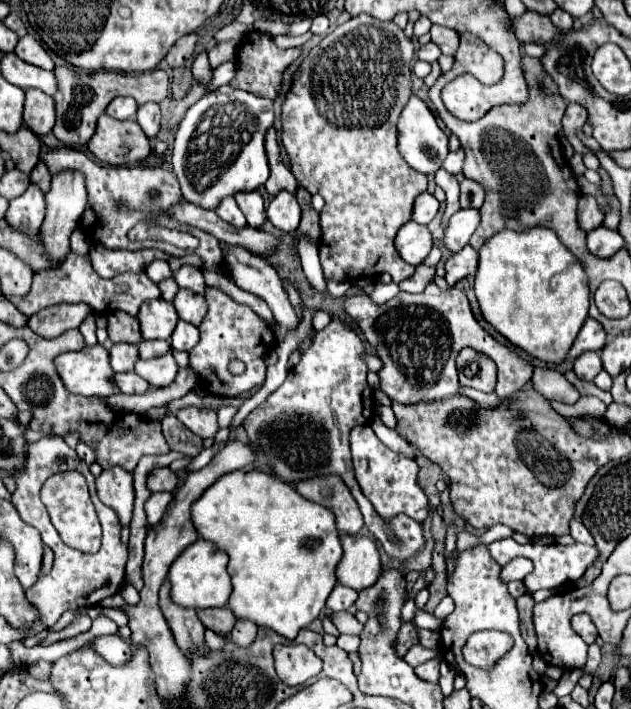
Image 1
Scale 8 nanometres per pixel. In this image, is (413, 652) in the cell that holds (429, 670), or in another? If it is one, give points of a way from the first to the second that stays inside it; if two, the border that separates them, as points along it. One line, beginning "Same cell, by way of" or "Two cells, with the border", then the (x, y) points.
Two cells, with the border (414, 668), (418, 667), (418, 665), (421, 665), (422, 663), (425, 663), (426, 661), (429, 661), (430, 659), (437, 658), (437, 656), (440, 655)

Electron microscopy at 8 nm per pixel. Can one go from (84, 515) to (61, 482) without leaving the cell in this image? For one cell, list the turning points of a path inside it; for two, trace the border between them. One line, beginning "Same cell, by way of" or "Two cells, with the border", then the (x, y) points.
Same cell, by way of (72, 501)

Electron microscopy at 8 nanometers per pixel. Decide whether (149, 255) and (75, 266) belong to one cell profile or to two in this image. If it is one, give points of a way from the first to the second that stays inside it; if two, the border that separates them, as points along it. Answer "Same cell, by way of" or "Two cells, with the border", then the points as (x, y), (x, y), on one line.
Two cells, with the border (89, 257), (96, 273), (106, 279), (114, 278), (122, 273), (141, 273), (145, 271)

